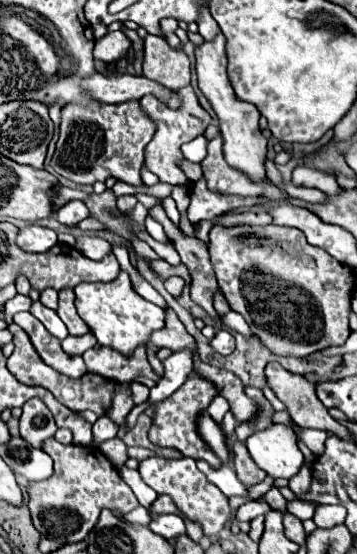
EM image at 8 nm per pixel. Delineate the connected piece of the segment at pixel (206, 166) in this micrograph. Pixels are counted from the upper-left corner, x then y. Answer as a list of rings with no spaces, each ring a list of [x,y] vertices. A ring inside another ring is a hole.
[[[214,138],[208,144],[208,156],[200,162],[204,178],[208,182],[208,188],[212,192],[222,194],[238,194],[238,196],[268,196],[272,200],[282,198],[280,190],[270,182],[254,182],[236,168],[228,166],[222,156],[222,138]]]

